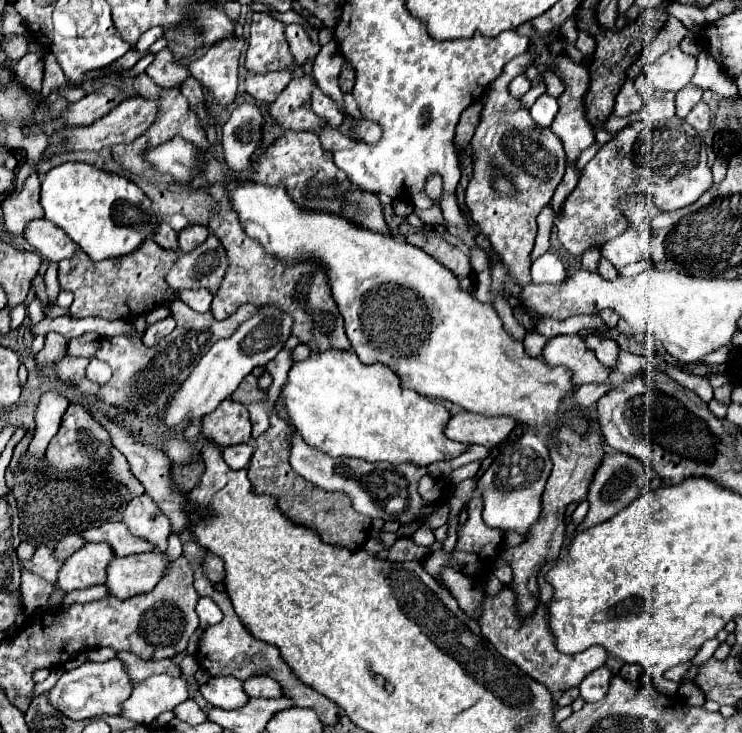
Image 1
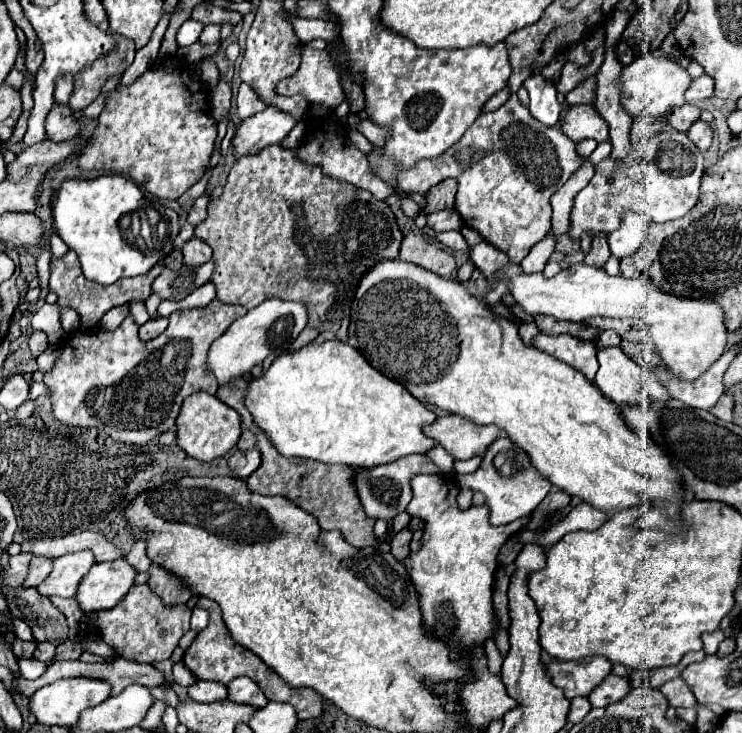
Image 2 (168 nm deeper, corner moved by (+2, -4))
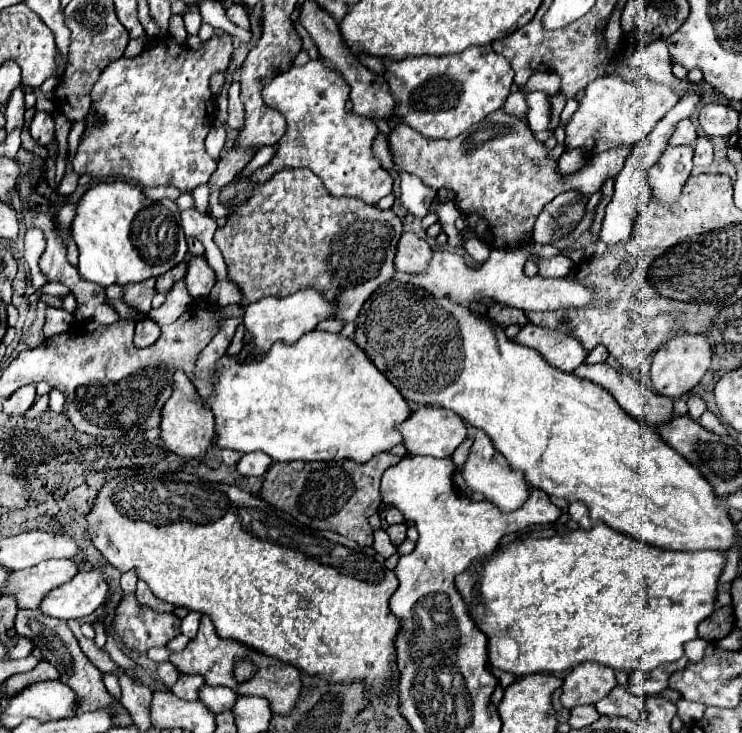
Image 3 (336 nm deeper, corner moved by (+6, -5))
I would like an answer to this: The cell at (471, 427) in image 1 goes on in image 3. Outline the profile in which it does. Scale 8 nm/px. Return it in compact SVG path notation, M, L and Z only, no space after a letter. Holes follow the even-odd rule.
M421 407L413 417L401 423L401 433L405 437L403 445L411 455L431 455L431 457L449 457L469 435L467 425L457 413L441 407Z

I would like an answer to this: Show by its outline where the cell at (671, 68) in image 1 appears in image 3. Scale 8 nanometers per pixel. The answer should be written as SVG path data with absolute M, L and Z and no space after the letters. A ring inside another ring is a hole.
M603 75L591 81L585 95L579 101L579 109L573 113L565 127L565 143L569 149L585 147L587 155L597 155L611 149L611 145L635 145L641 137L647 137L657 121L677 105L679 95L661 83L633 83L621 75Z

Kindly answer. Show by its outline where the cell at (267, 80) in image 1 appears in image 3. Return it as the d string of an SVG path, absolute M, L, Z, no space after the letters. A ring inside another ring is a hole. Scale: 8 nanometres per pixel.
M235 81L229 89L229 119L227 125L233 129L241 129L245 125L245 107L239 99L239 83Z

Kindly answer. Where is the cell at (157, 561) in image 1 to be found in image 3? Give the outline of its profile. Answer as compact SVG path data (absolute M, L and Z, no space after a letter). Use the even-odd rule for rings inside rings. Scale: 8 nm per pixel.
M101 569L79 571L69 583L53 589L53 593L45 597L41 611L57 619L83 619L105 603L107 593L109 583Z

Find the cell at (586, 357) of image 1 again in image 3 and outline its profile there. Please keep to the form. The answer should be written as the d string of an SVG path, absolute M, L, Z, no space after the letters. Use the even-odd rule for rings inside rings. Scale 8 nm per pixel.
M537 325L521 327L519 335L513 341L539 351L545 361L567 373L573 373L579 365L583 365L589 355L583 345L571 335Z

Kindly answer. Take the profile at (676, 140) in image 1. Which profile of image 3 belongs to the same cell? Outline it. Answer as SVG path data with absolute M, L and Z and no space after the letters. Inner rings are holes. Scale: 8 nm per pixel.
M667 145L657 165L649 169L651 195L661 205L675 205L681 199L681 191L691 177L693 147L691 145Z

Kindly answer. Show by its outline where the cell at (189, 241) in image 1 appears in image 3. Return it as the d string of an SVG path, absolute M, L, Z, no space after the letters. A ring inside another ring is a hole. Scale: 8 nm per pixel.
M191 255L183 281L187 283L187 289L193 297L209 295L211 287L215 285L215 271L207 263L205 255Z

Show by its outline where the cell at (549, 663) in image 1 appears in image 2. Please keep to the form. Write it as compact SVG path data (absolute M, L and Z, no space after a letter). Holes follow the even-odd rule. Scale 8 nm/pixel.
M593 656L575 662L551 662L547 670L553 684L565 692L565 698L573 700L577 696L589 696L611 674L613 664L603 656Z

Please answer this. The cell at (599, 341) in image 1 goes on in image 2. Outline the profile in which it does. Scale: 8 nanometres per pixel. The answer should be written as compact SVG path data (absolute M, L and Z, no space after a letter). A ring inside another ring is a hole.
M603 348L597 352L599 370L595 374L597 388L617 406L633 406L651 402L643 390L645 370L623 354L621 348Z

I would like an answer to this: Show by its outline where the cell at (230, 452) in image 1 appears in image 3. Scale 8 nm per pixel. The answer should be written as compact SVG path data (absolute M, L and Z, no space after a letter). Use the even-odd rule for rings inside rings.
M245 453L237 463L237 471L247 477L259 477L267 471L269 465L271 457L265 457L265 453Z

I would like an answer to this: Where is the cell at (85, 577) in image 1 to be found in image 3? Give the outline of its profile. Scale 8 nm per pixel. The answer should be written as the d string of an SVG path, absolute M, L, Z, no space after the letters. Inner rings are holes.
M49 559L9 577L9 585L1 593L15 595L19 607L37 609L53 589L71 581L77 571L79 565L71 559Z

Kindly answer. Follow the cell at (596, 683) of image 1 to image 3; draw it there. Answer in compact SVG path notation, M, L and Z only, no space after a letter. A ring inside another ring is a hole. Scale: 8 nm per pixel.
M615 685L615 689L595 703L601 715L623 715L623 717L639 717L643 699L631 695L625 685Z

